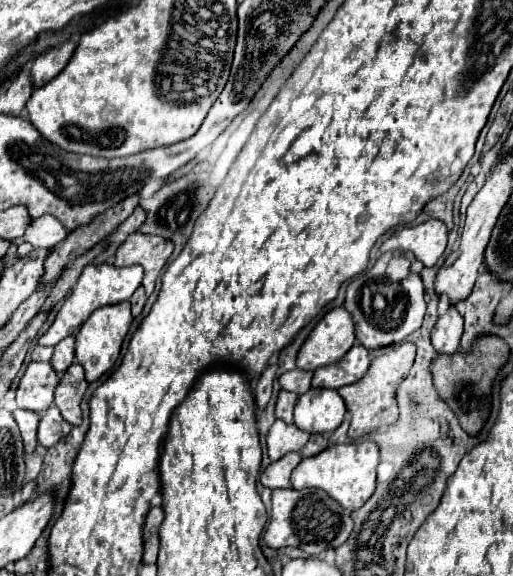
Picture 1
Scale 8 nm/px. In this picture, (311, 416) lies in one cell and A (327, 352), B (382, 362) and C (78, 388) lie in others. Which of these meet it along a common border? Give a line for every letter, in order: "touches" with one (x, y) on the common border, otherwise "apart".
A: apart
B: touches (343, 400)
C: apart

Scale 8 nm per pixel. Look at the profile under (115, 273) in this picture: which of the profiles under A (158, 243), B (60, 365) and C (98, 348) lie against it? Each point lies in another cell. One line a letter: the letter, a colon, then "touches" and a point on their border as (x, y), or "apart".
A: touches (131, 265)
B: touches (64, 338)
C: touches (99, 307)

